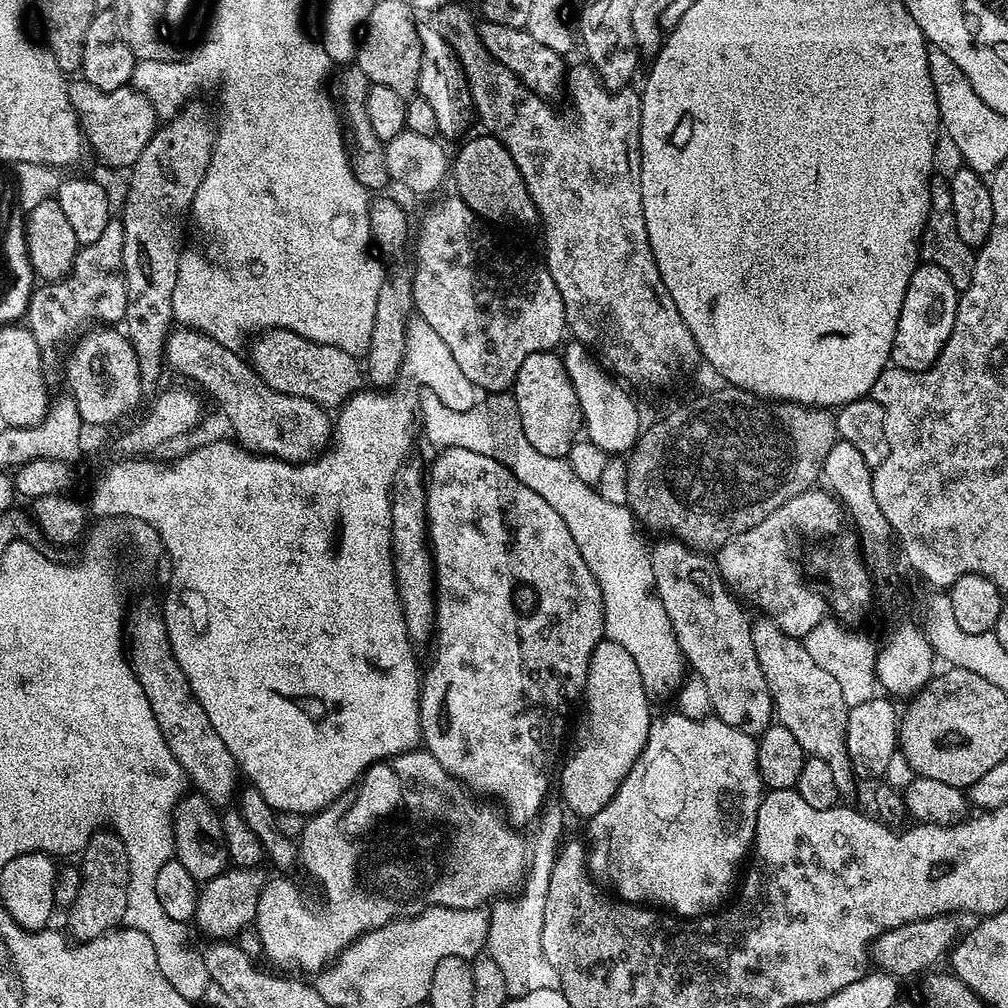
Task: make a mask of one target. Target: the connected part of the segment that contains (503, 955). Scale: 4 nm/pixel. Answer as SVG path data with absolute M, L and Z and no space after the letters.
M516 896L504 898L504 908L496 912L496 924L489 924L486 952L494 962L498 962L498 970L502 970L502 978L506 978L509 997L560 987L554 966L550 966L550 962L546 962L546 954L542 954L542 922L540 896L528 896L528 900Z

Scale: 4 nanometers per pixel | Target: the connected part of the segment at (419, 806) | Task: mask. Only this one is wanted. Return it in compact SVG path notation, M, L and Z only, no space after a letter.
M416 748L404 753L400 758L401 779L410 782L416 793L411 793L410 804L416 810L409 809L400 818L400 824L404 824L404 828L400 828L400 832L396 832L396 828L392 828L392 824L380 824L380 806L358 806L362 802L358 802L356 798L356 789L349 789L347 793L341 795L332 804L324 808L322 812L315 813L302 832L302 838L299 837L299 859L302 868L305 868L318 883L324 887L324 905L320 909L311 908L304 901L304 896L291 884L290 881L284 880L281 884L265 883L262 894L258 898L258 910L256 911L256 919L254 924L276 924L276 928L254 928L255 935L260 939L260 944L264 947L264 952L277 964L280 968L293 968L293 973L304 974L300 972L312 972L311 974L319 974L323 972L329 965L336 960L337 957L347 950L354 941L360 936L366 935L368 931L374 931L376 928L384 927L387 923L397 919L401 914L415 914L423 912L429 906L434 907L450 907L450 908L484 908L489 902L495 901L497 898L503 897L512 887L514 889L525 878L526 869L530 863L530 844L527 839L524 840L519 836L515 827L509 826L499 815L495 816L490 809L487 808L483 799L477 798L461 781L455 776L451 776L436 758L422 748Z

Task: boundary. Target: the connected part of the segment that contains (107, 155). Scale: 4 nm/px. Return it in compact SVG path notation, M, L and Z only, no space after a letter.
M83 78L73 79L68 85L68 93L91 151L93 148L112 168L131 169L158 127L158 113L148 97L131 86L103 92Z

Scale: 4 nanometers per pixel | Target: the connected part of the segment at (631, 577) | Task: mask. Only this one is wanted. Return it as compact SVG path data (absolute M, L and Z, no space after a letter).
M568 480L568 484L560 484L560 492L556 492L556 496L548 496L546 502L550 500L552 500L550 506L556 504L554 510L560 508L558 514L562 514L570 530L570 538L578 542L578 550L582 558L586 558L586 566L590 566L602 590L605 637L618 642L634 658L638 666L638 674L642 674L642 686L647 690L649 697L668 696L672 691L673 695L685 679L686 664L680 655L676 635L672 633L670 618L656 596L652 554L649 545L647 543L644 545L644 540L640 537L641 529L631 508L623 503L620 505L607 500L595 487L590 492L584 492L584 488L580 488L580 484L572 484L572 480Z

